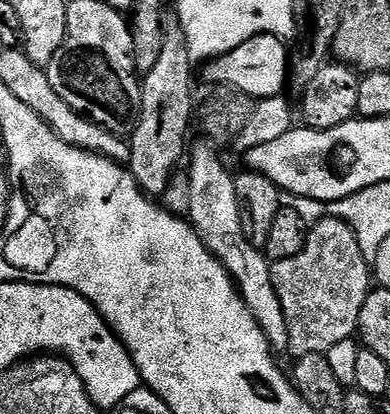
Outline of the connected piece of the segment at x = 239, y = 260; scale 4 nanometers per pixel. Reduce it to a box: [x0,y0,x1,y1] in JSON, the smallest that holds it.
[186,145,289,350]

